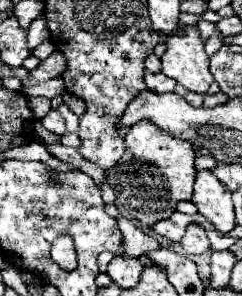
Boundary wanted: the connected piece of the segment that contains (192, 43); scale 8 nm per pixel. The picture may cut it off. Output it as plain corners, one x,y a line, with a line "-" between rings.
189,26
185,34
167,38
167,52
161,58
163,74
197,94
207,94
213,76
209,72
209,56
203,50
199,30

